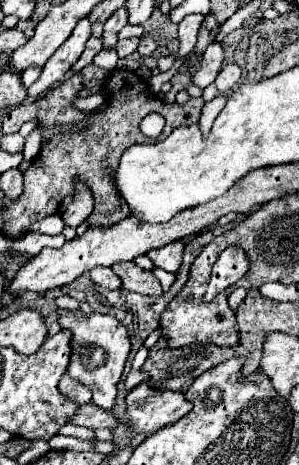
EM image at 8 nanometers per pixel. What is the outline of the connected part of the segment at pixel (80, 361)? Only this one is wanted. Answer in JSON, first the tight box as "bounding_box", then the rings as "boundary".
{"bounding_box":[60,310,130,410],"boundary":[[[60,310],[60,324],[62,324],[62,328],[72,330],[72,334],[74,334],[68,374],[72,378],[78,378],[88,388],[94,390],[92,402],[96,406],[110,410],[116,404],[118,382],[124,372],[126,358],[130,354],[130,338],[128,338],[126,328],[114,316],[104,316],[104,314],[96,314],[96,312],[86,316],[80,310],[76,310],[76,312]]]}

